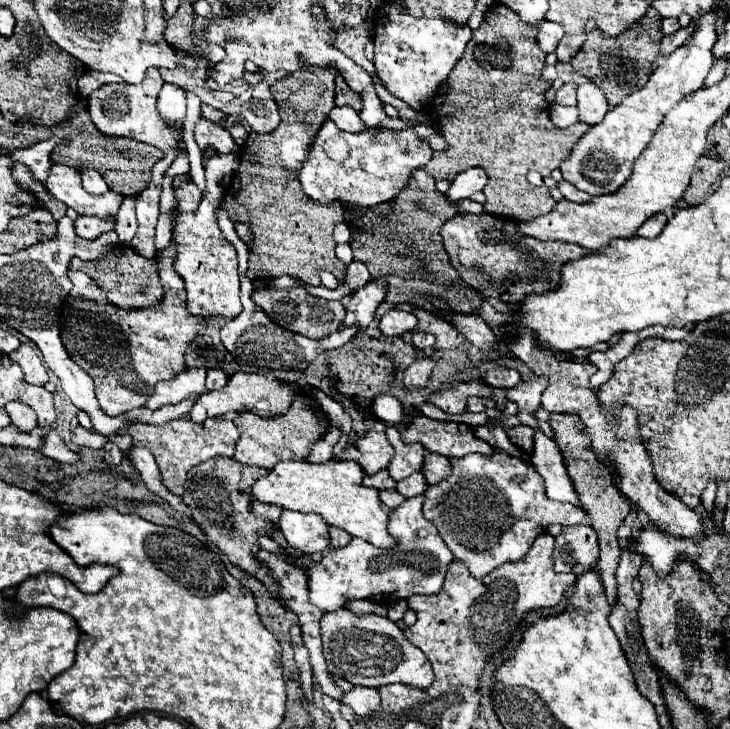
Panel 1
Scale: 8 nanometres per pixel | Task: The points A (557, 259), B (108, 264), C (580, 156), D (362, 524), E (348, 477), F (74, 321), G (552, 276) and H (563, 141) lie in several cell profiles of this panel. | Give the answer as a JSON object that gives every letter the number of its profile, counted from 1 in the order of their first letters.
{"A":1,"B":2,"C":3,"D":4,"E":4,"F":5,"G":1,"H":6}

